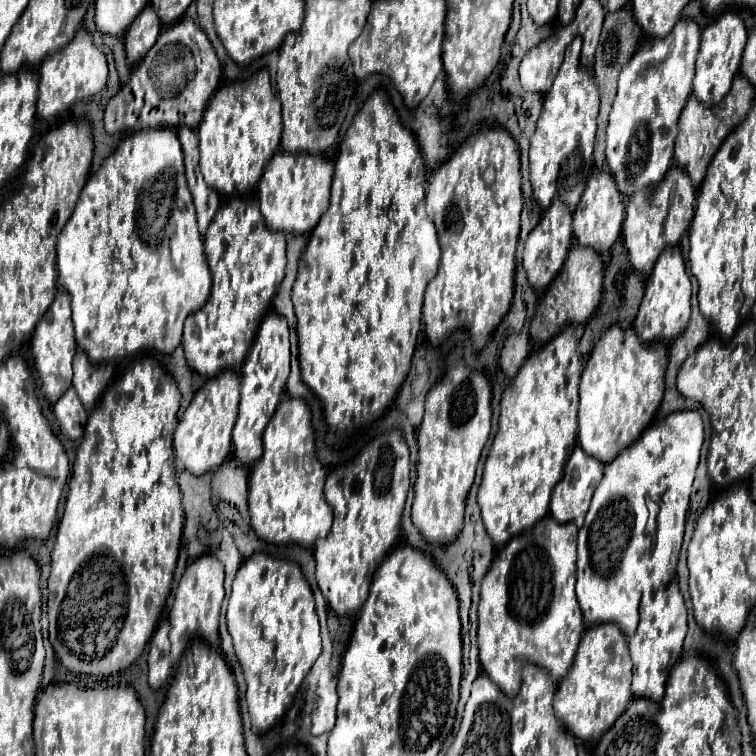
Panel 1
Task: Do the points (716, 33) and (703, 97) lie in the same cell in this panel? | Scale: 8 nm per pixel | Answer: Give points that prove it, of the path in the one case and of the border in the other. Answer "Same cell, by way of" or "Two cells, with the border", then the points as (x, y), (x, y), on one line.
Same cell, by way of (716, 45), (701, 64)

